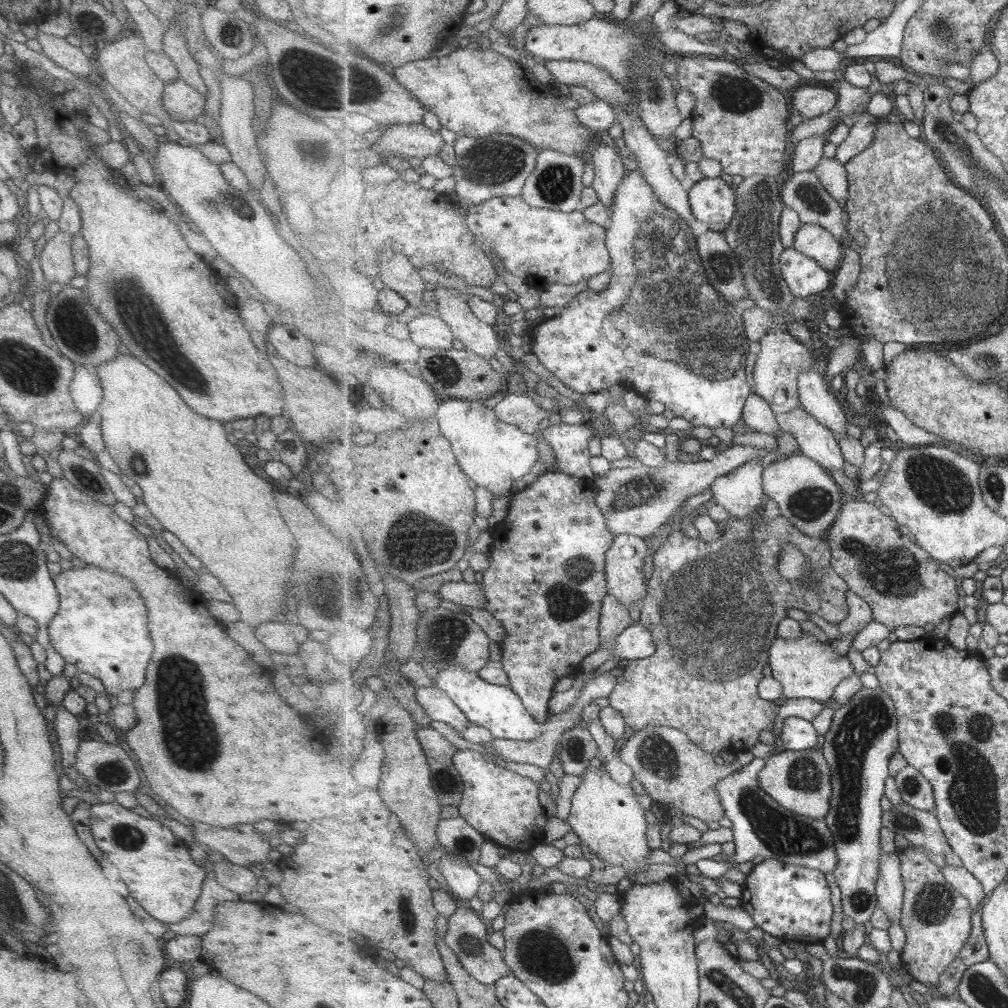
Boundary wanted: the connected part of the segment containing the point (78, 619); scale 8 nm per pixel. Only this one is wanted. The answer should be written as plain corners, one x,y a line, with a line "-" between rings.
90,565
61,570
52,577
59,606
47,626
52,652
77,667
77,672
98,678
106,695
143,685
153,652
145,602
125,578

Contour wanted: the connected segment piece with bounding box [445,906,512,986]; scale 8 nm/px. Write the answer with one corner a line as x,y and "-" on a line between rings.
463,906
457,908
457,912
448,919
448,930
445,934
447,946
453,948
453,952
459,956
461,964
473,977
487,986
495,985
500,978
512,974
512,970
505,962
503,952
489,942
490,935
491,929
488,921
480,913

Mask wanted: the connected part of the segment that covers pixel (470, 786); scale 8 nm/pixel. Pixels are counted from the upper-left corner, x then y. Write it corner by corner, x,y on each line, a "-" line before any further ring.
459,749
455,756
457,771
463,781
463,800
458,806
459,814
473,828
501,847
530,852
546,843
548,811
540,801
539,783
521,774
489,762
481,752

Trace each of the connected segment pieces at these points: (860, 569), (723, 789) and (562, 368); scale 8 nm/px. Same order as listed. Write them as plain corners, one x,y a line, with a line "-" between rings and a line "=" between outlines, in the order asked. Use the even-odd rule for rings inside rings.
860,499
845,502
840,516
827,532
826,539
832,551
832,565
837,575
843,578
860,598
868,602
873,610
874,621
885,624
892,632
901,626
939,626
945,618
957,614
959,597
959,581
945,566
931,557
910,537
903,534
901,523
897,522
884,508
=
768,757
754,758
749,764
717,783
719,798
725,806
727,817
733,822
735,852
725,861
713,861
710,858
699,859
695,865
703,877
719,879
737,864
749,862
755,856
764,859
781,859
783,862
821,870
824,873
837,869
837,846
826,818
809,818
787,810
769,793
761,789
760,772
765,768
=
641,171
627,172
625,180
619,185
617,198
611,209
611,225
607,229
607,246
612,255
610,272
613,274
612,284
601,292
593,289
585,293
579,293
567,307
561,311
561,315
542,320
533,325
529,334
533,340
533,354
547,370
558,378
567,387
579,393
607,390
613,384
622,385
628,390
635,390
645,399
657,400
664,404
666,409
672,410
677,417
689,420
693,426
708,426
709,428
733,428
743,419
746,402
751,396
751,384
747,382
745,368
749,360
749,340
742,313
727,302
727,299
713,286
709,280
703,259
701,258
697,240
698,237
688,227
689,223
680,214
671,208
664,206
659,201
659,195
655,193
651,183
643,177

